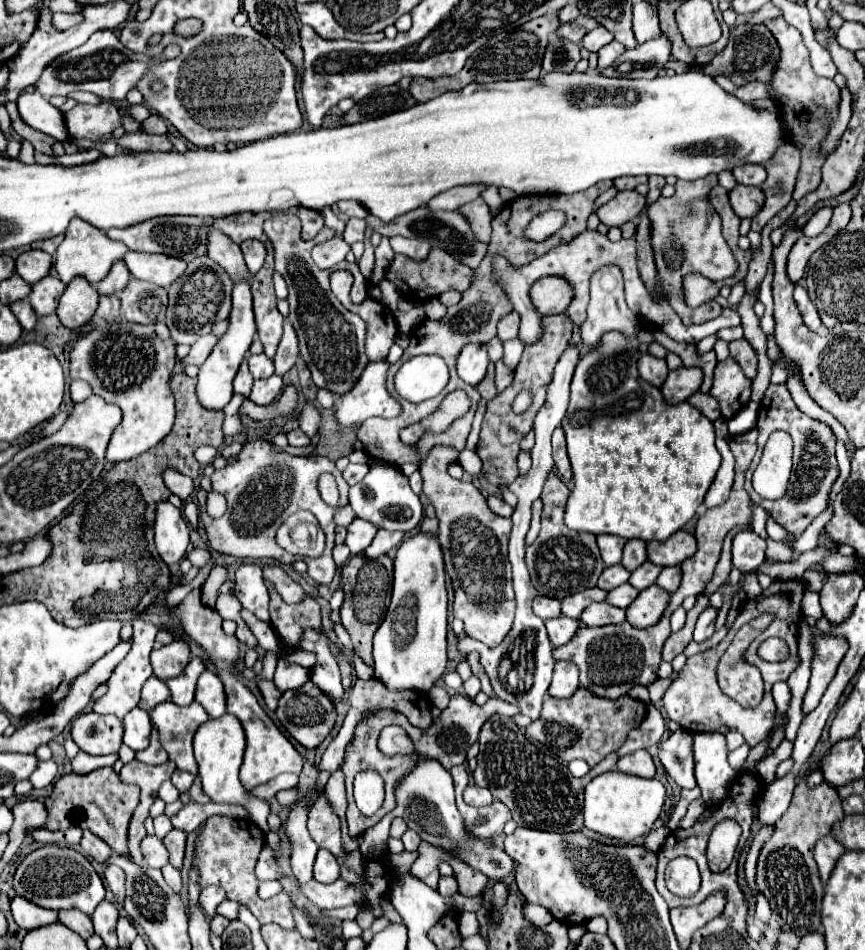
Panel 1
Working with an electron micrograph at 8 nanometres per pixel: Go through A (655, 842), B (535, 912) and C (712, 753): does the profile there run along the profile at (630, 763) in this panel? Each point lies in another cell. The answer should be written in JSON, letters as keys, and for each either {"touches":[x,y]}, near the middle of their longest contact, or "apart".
{"A":"apart","B":"apart","C":"apart"}

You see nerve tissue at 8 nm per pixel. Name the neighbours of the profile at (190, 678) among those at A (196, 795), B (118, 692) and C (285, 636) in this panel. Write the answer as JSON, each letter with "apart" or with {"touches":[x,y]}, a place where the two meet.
{"A":"apart","B":"apart","C":"apart"}

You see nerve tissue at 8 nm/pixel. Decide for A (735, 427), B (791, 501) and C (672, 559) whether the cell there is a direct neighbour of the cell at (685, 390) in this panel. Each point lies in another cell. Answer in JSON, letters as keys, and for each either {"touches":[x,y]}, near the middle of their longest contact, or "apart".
{"A":"apart","B":"apart","C":"apart"}

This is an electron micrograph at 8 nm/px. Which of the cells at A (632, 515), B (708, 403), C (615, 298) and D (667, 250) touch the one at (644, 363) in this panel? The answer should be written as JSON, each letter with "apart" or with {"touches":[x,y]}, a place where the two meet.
{"A":{"touches":[642,378]},"B":"apart","C":"apart","D":"apart"}

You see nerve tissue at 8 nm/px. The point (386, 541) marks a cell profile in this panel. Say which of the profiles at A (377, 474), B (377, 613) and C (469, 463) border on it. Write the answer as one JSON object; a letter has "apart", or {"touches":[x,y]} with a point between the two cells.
{"A":{"touches":[392,530]},"B":{"touches":[370,557]},"C":"apart"}

